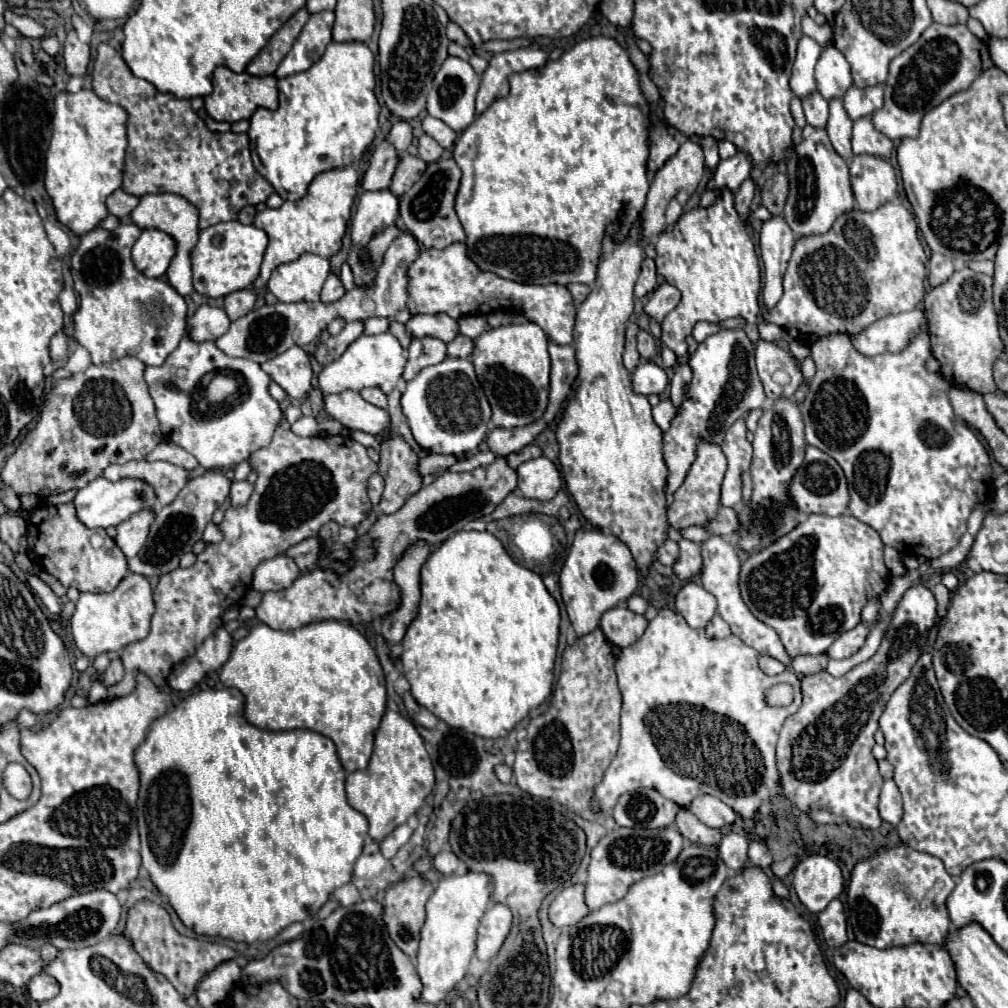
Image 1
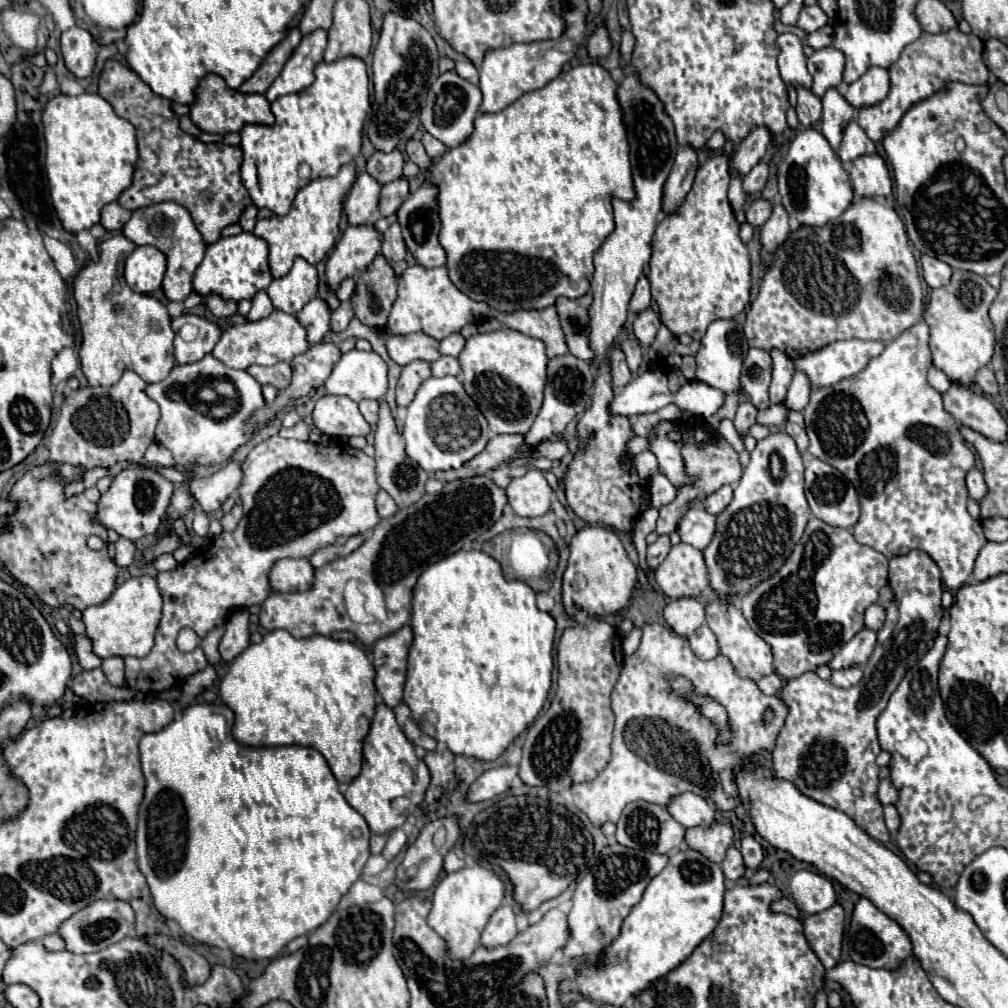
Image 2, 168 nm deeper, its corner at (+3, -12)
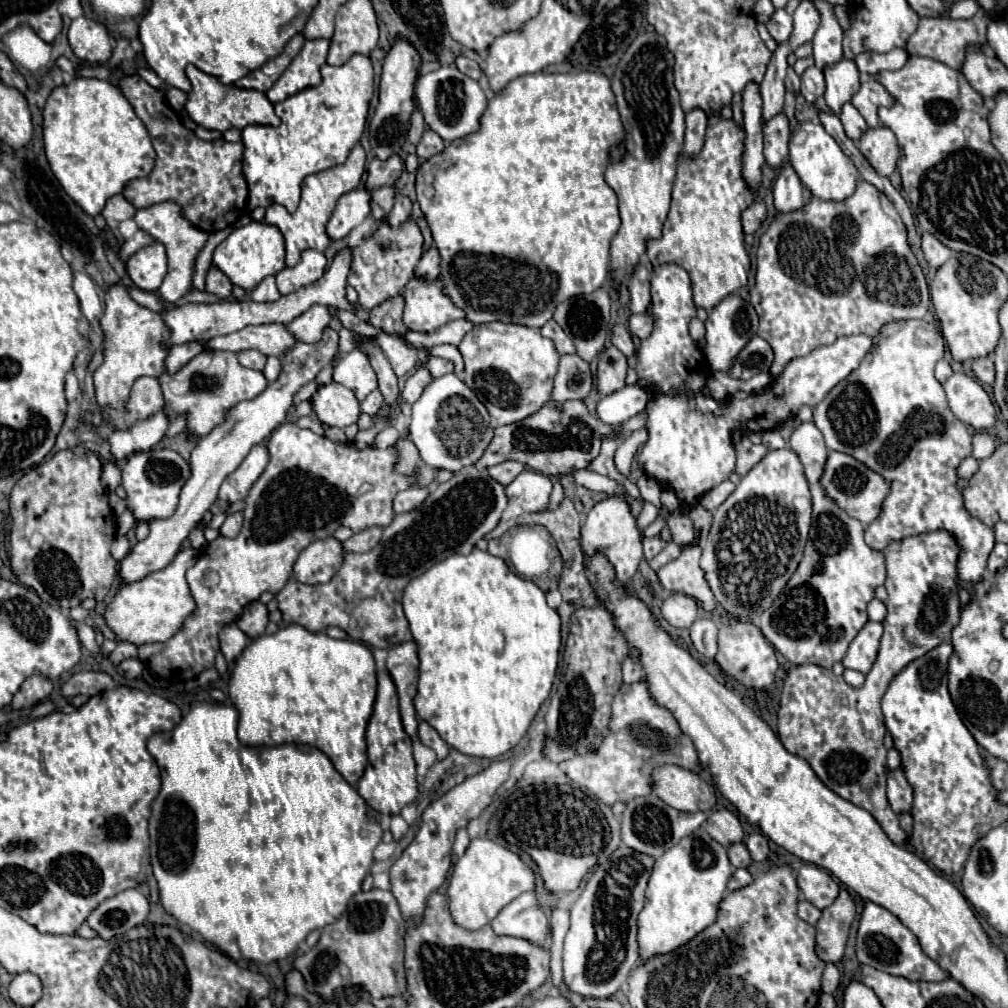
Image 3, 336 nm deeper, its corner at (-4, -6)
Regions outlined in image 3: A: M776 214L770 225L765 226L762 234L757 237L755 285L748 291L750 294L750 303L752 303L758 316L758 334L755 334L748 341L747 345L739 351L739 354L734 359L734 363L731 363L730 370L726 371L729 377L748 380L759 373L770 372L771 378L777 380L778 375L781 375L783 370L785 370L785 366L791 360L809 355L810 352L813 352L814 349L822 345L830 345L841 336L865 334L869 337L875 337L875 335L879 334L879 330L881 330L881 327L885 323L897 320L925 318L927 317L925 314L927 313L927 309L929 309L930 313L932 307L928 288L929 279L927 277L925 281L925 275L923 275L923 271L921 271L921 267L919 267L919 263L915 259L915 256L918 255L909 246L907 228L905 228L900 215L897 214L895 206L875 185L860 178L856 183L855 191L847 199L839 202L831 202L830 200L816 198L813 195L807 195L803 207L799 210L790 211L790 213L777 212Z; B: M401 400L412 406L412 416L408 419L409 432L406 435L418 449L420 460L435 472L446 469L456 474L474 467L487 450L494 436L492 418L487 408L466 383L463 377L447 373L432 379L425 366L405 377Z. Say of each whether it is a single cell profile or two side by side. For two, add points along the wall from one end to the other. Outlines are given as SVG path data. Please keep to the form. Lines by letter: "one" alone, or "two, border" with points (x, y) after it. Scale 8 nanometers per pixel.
A: two, border (757, 335), (772, 350), (773, 358), (769, 367), (770, 371)
B: two, border (432, 379), (424, 387), (412, 406)

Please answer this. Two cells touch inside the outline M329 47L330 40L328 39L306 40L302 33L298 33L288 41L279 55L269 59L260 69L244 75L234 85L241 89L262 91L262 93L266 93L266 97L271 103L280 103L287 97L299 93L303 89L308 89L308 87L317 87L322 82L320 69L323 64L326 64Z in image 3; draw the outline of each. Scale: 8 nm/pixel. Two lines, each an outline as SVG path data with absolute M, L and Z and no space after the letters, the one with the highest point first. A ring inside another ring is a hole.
M302 33L294 35L279 55L269 59L260 69L255 69L250 74L244 75L234 85L241 89L251 89L266 93L284 73L287 66L291 64L291 60L301 52L305 41L305 36Z
M328 39L306 40L301 52L291 60L284 73L267 90L267 99L277 104L303 89L317 87L322 82L320 69L326 64L329 47Z

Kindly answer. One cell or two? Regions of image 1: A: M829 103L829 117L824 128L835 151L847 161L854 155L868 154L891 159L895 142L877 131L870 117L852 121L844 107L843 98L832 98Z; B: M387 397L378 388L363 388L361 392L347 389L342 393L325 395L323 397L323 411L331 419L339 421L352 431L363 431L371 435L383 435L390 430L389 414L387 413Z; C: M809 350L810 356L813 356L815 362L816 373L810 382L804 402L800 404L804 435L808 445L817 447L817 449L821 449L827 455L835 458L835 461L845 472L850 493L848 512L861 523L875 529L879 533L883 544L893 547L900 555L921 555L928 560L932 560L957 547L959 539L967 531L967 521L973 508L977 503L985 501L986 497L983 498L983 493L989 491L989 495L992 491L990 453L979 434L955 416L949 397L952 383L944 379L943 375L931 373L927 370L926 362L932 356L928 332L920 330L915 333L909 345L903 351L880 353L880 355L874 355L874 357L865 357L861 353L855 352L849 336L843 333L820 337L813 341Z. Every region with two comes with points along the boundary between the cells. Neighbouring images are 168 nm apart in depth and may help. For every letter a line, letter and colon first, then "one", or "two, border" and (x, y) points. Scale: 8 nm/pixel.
A: two, border (853, 122), (850, 145), (851, 151), (854, 154)
B: two, border (360, 392), (360, 395), (365, 400), (386, 410)
C: one

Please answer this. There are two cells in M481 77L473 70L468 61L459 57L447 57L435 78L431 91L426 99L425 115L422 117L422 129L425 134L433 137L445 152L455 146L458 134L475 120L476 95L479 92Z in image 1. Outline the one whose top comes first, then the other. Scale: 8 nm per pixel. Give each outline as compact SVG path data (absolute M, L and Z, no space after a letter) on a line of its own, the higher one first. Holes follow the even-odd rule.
M454 56L447 57L433 79L431 91L426 99L425 113L443 121L457 134L461 134L477 116L476 95L479 92L480 84L481 77L473 70L468 61Z
M425 113L422 117L422 129L425 134L433 137L445 152L450 152L455 146L458 134L436 117L431 117Z

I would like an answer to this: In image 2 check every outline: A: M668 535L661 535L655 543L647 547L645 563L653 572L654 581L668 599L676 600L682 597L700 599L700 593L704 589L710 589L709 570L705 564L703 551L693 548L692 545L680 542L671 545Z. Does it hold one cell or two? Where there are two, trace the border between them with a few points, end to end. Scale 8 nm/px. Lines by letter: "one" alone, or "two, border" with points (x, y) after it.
A: two, border (673, 546), (663, 559), (653, 572)

